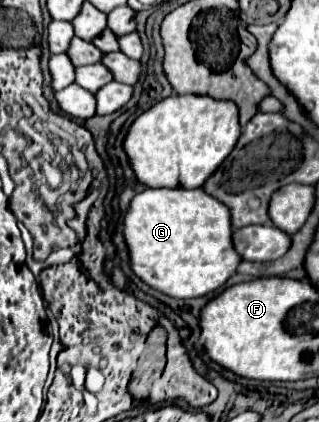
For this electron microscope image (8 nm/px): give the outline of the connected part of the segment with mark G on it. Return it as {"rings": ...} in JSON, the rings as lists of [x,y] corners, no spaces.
{"rings":[[[147,188],[145,192],[137,194],[133,200],[131,200],[131,206],[129,206],[129,212],[125,216],[125,240],[127,240],[127,246],[129,246],[129,254],[131,254],[131,268],[133,272],[143,280],[147,282],[151,288],[159,290],[159,292],[165,292],[173,298],[201,298],[203,294],[213,294],[217,292],[219,288],[225,288],[225,282],[235,276],[239,264],[243,262],[243,258],[237,254],[235,246],[233,246],[233,228],[231,228],[231,210],[229,206],[225,206],[221,200],[217,200],[215,196],[207,194],[205,190],[197,188],[197,190],[187,190],[187,188]]]}

